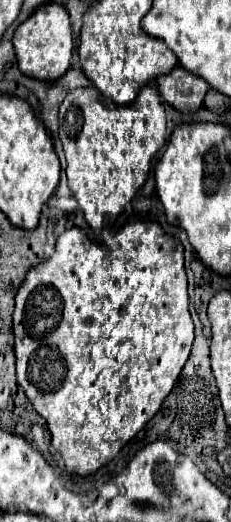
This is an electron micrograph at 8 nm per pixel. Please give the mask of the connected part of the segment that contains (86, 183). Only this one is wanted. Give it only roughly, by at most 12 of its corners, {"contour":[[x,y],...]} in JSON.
{"contour":[[155,85],[117,105],[95,87],[59,107],[69,189],[95,231],[165,143]]}

